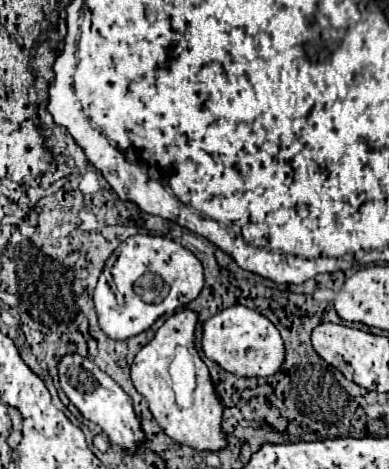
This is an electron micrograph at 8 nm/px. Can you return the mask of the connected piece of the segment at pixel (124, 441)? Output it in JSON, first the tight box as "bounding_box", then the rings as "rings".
{"bounding_box":[58,354,144,452],"rings":[[[66,354],[58,360],[58,378],[60,388],[64,390],[68,400],[82,412],[84,418],[88,418],[90,422],[98,424],[104,430],[112,446],[136,452],[138,444],[144,442],[144,432],[140,430],[138,418],[132,410],[130,396],[106,372],[102,372],[94,362],[82,358],[80,354]]]}

